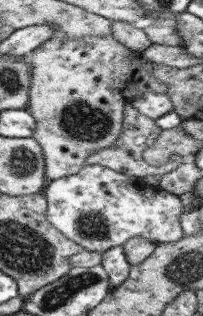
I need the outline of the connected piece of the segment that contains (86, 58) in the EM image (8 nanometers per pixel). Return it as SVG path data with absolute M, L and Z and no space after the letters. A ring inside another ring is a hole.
M95 35L88 37L73 37L73 39L52 37L40 44L30 55L31 72L33 73L32 83L29 85L29 102L27 109L32 114L36 122L34 133L31 135L42 148L45 161L45 178L48 182L60 179L61 177L70 176L78 173L84 166L87 166L87 157L96 150L113 146L116 143L120 133L122 133L125 105L132 103L136 97L141 96L144 92L160 92L167 93L167 84L158 81L151 75L151 69L156 65L153 61L149 61L142 55L128 49L119 41L116 41L112 35L103 35L96 37Z

